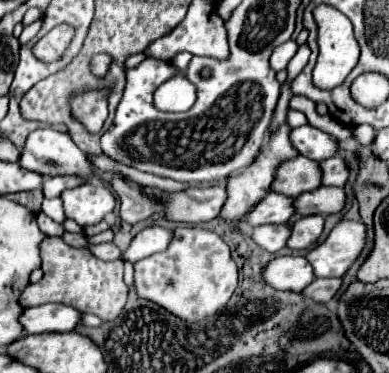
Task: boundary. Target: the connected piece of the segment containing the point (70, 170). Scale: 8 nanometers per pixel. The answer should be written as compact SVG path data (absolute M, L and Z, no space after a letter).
M38 129L38 131L32 131L26 139L26 147L20 155L20 167L28 169L28 171L34 171L38 175L44 175L44 177L54 177L54 175L76 175L84 181L90 181L92 175L96 173L94 165L90 163L88 155L72 141L70 133L62 133L62 131L56 131L56 129Z

